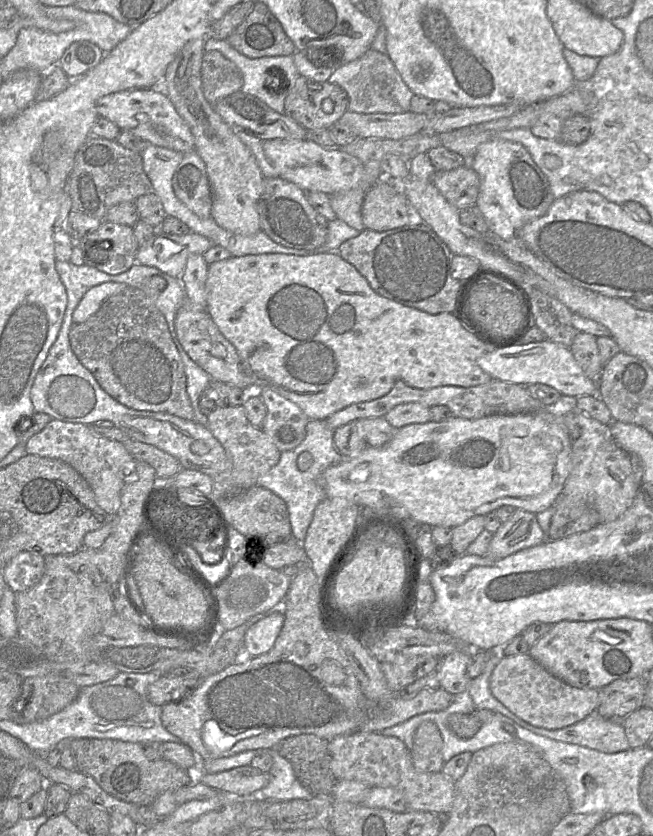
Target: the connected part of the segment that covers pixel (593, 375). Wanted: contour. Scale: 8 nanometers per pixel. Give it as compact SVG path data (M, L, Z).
M579 332L569 349L585 375L593 380L599 389L604 365L600 360L597 337L588 333Z

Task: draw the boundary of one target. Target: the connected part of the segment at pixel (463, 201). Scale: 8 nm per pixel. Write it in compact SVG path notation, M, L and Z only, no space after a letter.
M467 163L450 170L437 170L433 184L459 210L476 205L480 179Z

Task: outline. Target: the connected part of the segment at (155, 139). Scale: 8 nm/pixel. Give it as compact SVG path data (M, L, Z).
M141 88L114 92L99 98L96 110L120 130L126 130L143 140L159 147L181 153L195 149L192 132L186 122L179 116L172 102L161 88Z

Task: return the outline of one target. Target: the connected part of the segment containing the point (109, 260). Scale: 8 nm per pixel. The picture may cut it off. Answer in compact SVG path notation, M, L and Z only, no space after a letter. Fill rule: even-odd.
M102 221L101 226L85 235L77 245L87 265L109 275L126 272L136 262L139 248L133 228Z

